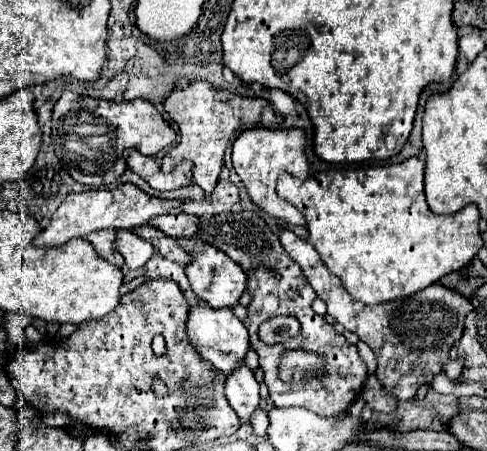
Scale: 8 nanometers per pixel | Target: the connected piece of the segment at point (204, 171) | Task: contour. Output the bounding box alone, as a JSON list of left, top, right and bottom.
[161,81,245,193]

